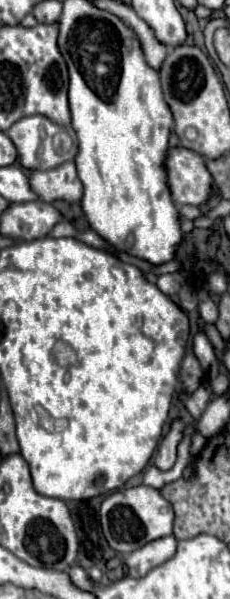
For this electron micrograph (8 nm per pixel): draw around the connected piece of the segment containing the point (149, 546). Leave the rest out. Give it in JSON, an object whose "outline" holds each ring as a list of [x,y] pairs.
{"outline":[[[172,535],[150,541],[144,547],[140,547],[140,549],[132,551],[130,555],[126,555],[128,575],[130,577],[144,577],[150,569],[154,569],[160,563],[168,561],[174,553],[176,553],[176,539]]]}

